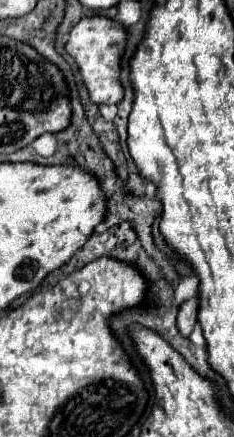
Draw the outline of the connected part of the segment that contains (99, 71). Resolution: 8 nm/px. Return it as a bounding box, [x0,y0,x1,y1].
[66,16,126,104]

